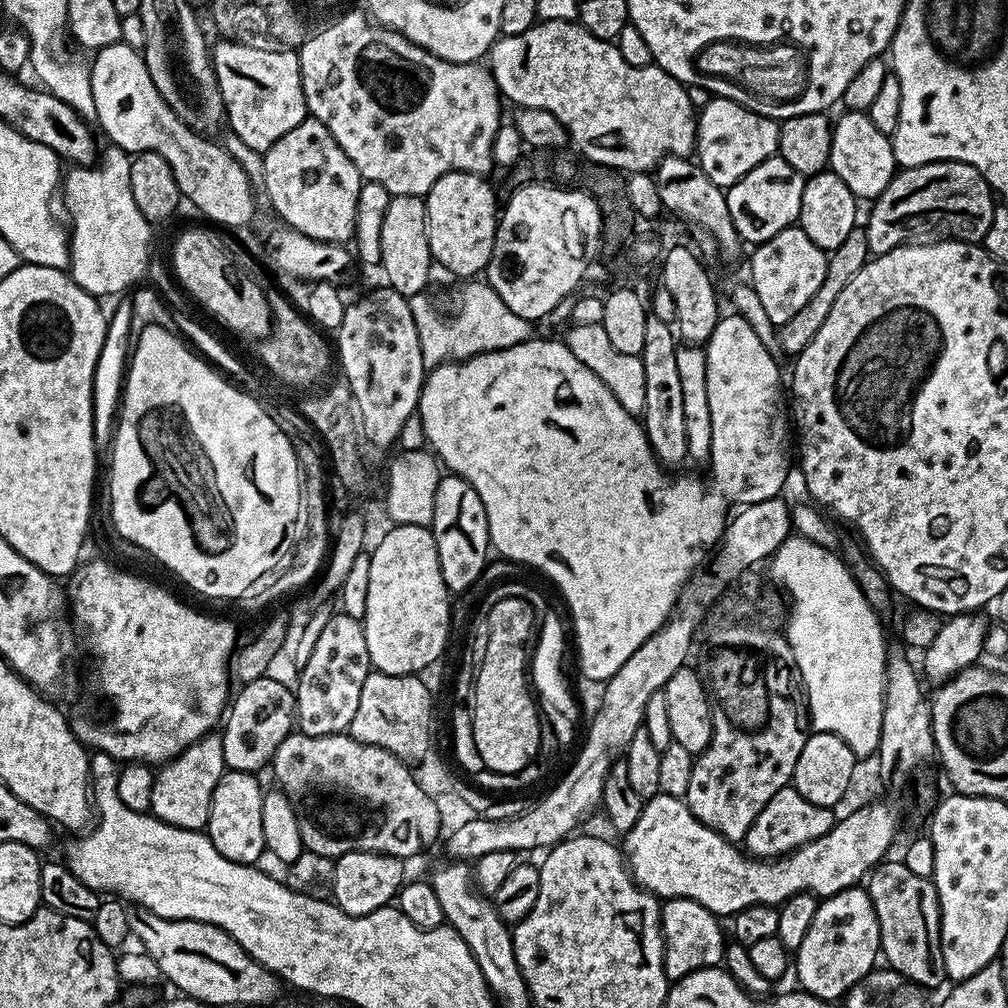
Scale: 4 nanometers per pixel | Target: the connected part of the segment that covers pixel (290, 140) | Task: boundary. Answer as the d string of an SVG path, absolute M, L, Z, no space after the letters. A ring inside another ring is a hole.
M306 118L290 134L282 134L270 150L262 153L264 158L264 179L262 187L272 203L272 208L281 216L283 223L296 232L306 234L306 238L323 244L347 245L354 237L354 214L358 208L358 190L362 177L358 166L346 158L346 150L334 142L334 134L322 126L322 122Z

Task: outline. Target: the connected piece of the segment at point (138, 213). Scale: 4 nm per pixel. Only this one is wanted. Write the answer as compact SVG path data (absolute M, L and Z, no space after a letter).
M108 146L108 149L103 149L102 155L99 157L98 163L95 166L72 166L63 173L62 176L62 196L64 192L64 208L66 211L68 211L68 216L70 219L72 219L72 228L70 224L70 247L72 250L72 263L70 265L70 275L72 277L72 280L77 284L78 286L82 286L82 290L86 290L91 296L98 297L102 294L114 294L115 292L124 294L129 291L133 286L139 285L141 281L140 279L145 279L146 273L149 271L149 263L150 263L150 255L148 256L148 251L152 248L152 228L153 225L150 223L150 221L147 220L147 218L142 214L142 210L138 210L138 202L134 202L134 194L130 194L130 166L132 165L132 161L130 159L129 153L124 152L122 149L115 147L115 146Z

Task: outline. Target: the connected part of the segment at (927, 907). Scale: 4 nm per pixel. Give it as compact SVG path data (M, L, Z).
M885 859L872 869L866 891L878 918L880 950L887 967L910 978L921 988L933 990L948 980L940 945L940 903L936 885L926 876L913 874L903 859Z

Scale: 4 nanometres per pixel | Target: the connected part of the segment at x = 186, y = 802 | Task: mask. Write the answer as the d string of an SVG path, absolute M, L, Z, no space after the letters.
M216 734L203 736L156 772L154 794L150 794L151 815L157 816L170 826L207 829L210 798L214 798L214 786L218 786L225 771L220 736Z

